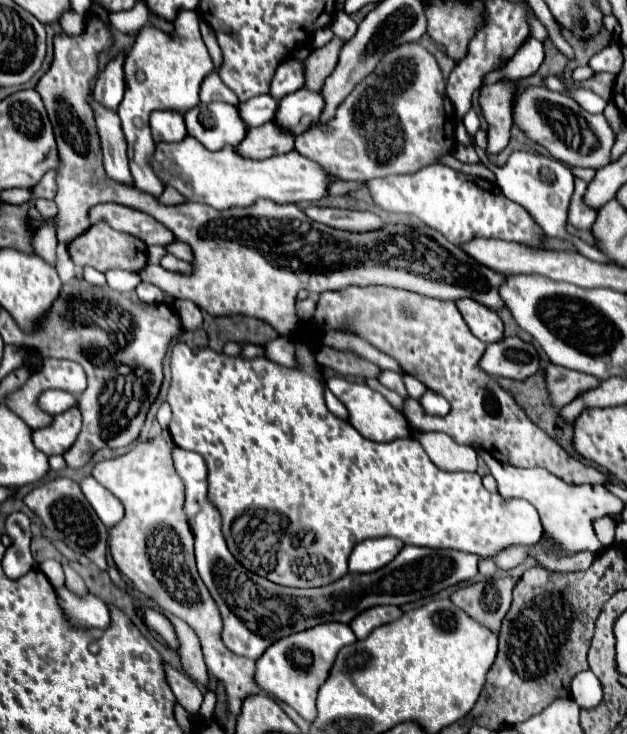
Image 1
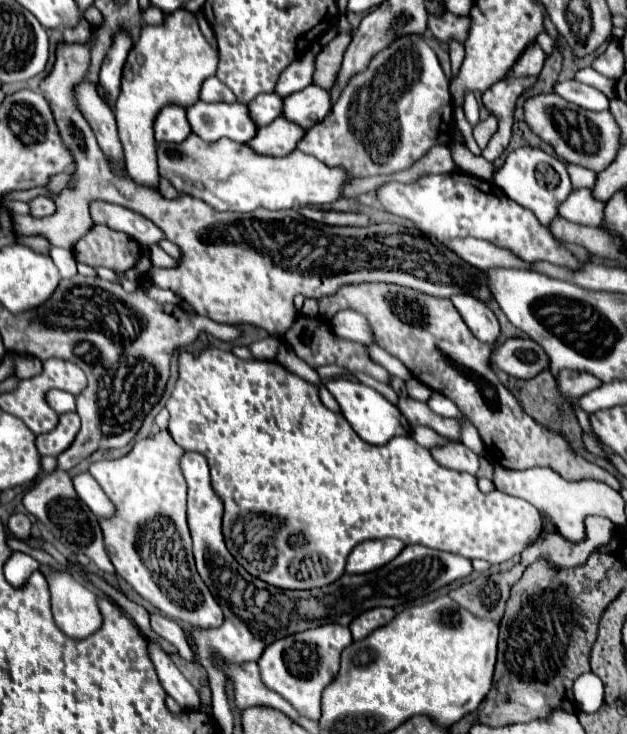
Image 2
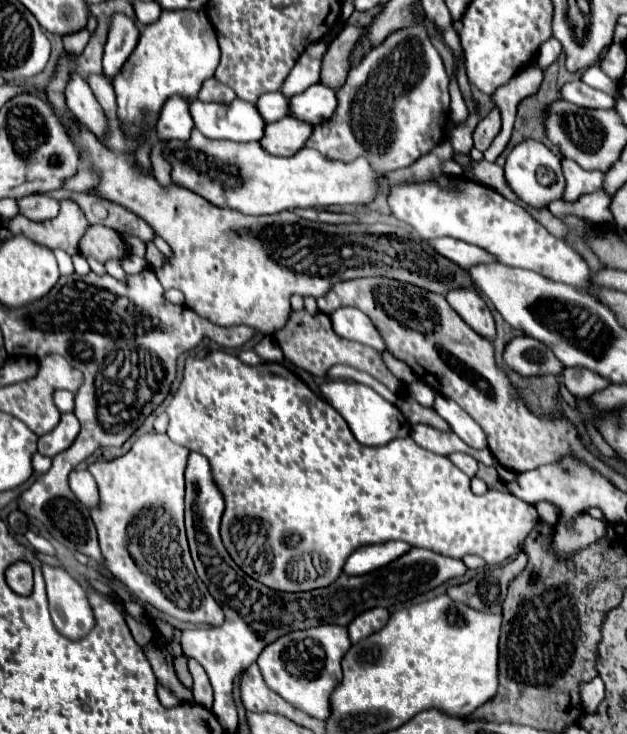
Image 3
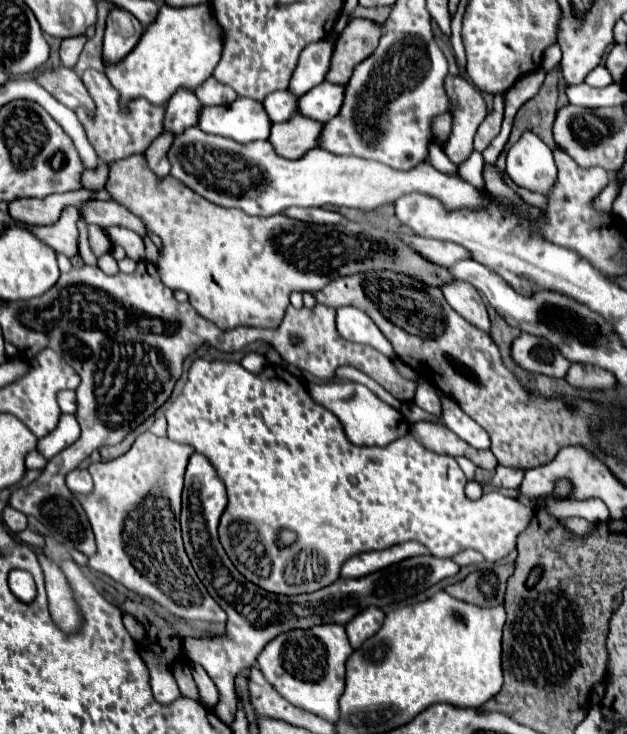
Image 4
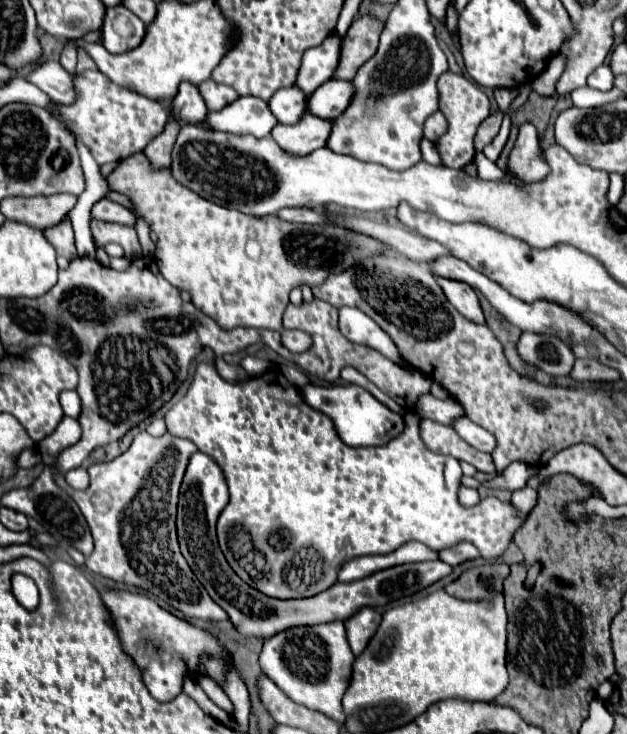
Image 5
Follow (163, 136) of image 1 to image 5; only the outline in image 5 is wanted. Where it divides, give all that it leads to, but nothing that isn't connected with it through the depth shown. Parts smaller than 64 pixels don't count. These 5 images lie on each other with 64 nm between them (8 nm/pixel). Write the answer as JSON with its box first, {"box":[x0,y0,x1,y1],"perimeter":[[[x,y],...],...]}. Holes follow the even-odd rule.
{"box":[170,82,208,124],"perimeter":[[[182,82],[178,88],[176,98],[172,100],[172,112],[170,116],[178,120],[180,124],[194,124],[204,120],[208,114],[206,102],[198,90],[198,86],[190,82]]]}

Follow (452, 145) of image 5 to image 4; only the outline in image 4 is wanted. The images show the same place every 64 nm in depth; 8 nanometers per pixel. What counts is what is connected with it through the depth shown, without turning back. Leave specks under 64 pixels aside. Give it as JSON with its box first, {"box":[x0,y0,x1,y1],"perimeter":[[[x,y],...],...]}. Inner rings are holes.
{"box":[442,74,486,166],"perimeter":[[[448,74],[444,90],[448,94],[448,112],[452,114],[452,132],[442,150],[452,164],[460,166],[474,150],[472,138],[486,118],[486,102],[482,92],[462,76]]]}

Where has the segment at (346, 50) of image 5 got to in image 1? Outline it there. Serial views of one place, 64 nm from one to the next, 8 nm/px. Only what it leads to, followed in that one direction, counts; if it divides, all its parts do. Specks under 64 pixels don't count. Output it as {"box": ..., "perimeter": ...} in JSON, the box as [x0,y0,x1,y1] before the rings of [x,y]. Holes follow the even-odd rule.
{"box":[304,38,344,92],"perimeter":[[[332,38],[326,46],[312,50],[312,54],[306,58],[306,86],[304,88],[314,88],[316,92],[322,90],[324,80],[332,74],[332,70],[338,64],[338,54],[342,46],[344,46],[344,40]]]}

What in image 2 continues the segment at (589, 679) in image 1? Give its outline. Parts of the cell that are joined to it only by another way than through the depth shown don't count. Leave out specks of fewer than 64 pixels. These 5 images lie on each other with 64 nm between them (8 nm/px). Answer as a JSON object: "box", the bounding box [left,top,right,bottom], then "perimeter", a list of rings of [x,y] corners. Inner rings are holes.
{"box":[574,672,604,713],"perimeter":[[[588,672],[582,674],[576,684],[574,684],[574,698],[578,702],[580,711],[586,713],[596,712],[603,703],[604,699],[604,685],[602,681]]]}

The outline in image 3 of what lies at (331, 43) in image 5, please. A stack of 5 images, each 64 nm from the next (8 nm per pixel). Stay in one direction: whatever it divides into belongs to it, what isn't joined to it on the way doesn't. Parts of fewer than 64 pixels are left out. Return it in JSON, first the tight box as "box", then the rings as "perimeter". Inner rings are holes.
{"box":[284,40,328,98],"perimeter":[[[318,40],[310,44],[310,50],[304,50],[292,72],[288,74],[288,80],[284,82],[284,96],[292,98],[296,94],[302,94],[306,88],[320,82],[320,68],[324,52],[328,50],[328,40]]]}

